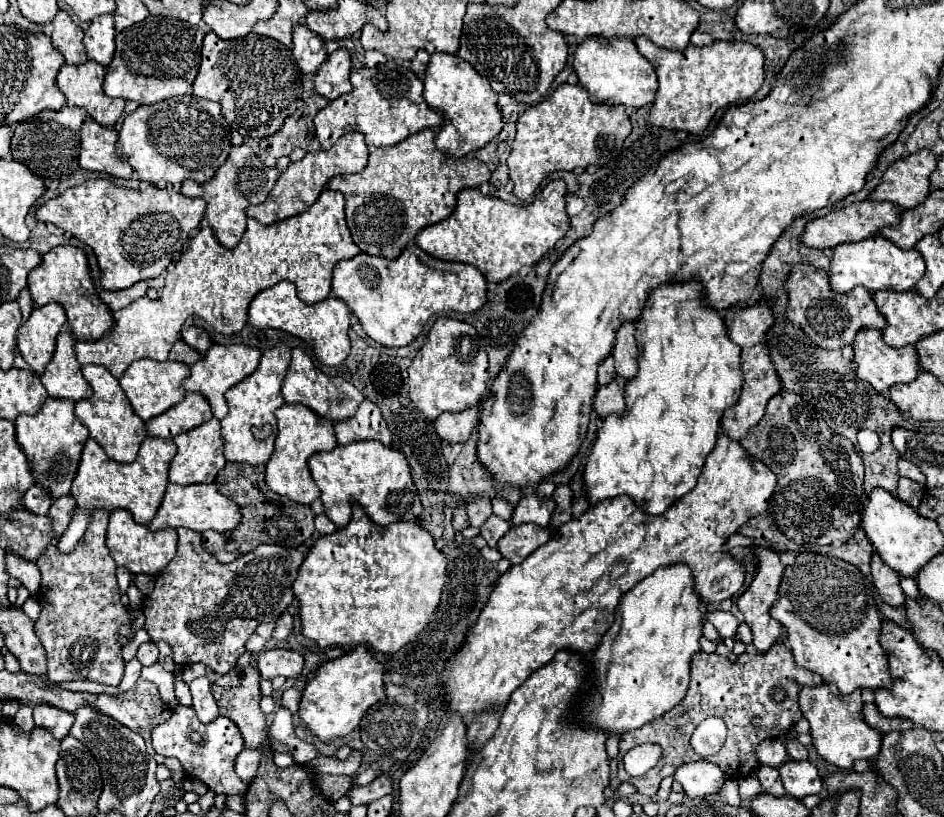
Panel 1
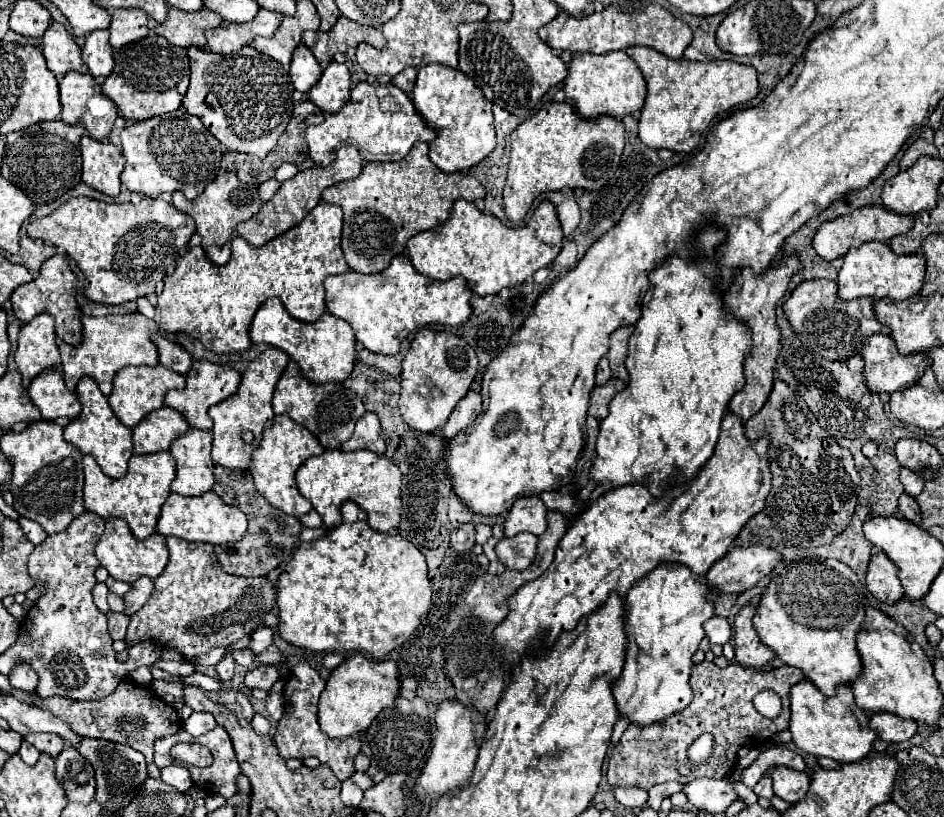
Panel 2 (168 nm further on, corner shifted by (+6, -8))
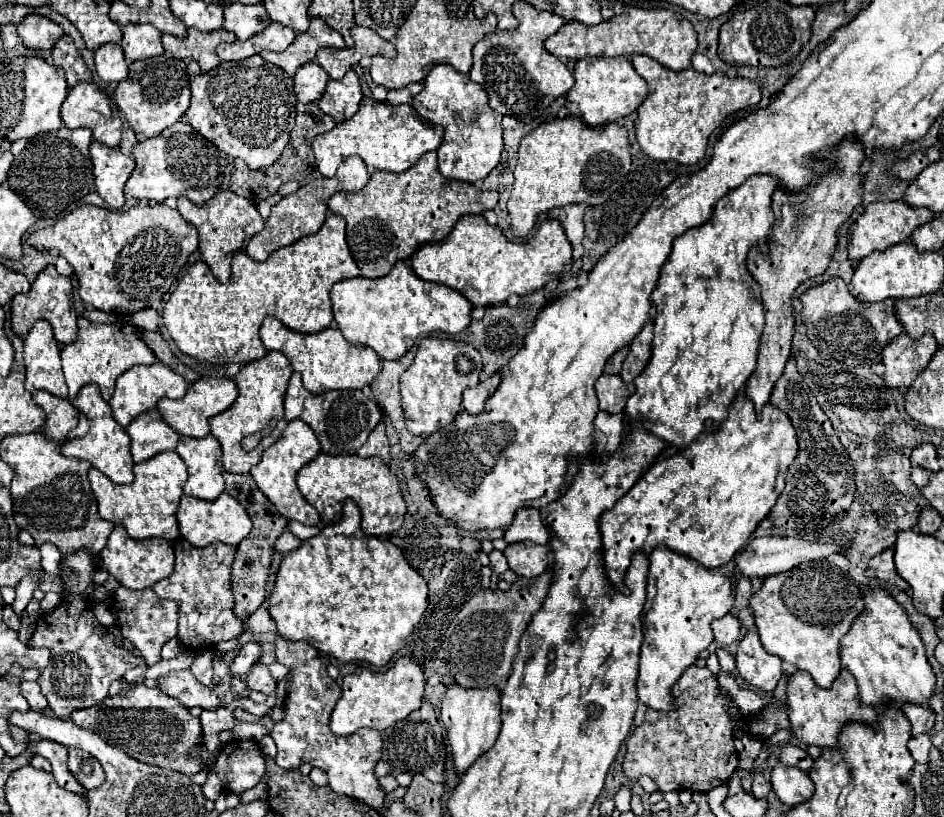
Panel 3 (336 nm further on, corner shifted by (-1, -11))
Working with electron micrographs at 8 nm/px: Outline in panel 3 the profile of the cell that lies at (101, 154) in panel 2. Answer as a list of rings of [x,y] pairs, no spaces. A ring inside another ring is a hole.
[[[92,142],[90,146],[96,192],[110,208],[120,208],[124,204],[124,184],[134,170],[134,160],[116,148]]]

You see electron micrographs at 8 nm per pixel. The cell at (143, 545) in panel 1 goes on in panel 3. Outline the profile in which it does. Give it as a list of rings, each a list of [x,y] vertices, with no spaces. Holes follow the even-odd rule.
[[[116,526],[112,530],[112,534],[108,536],[108,542],[104,546],[104,550],[100,552],[102,556],[102,564],[104,568],[126,588],[130,590],[144,590],[144,588],[152,588],[154,582],[166,578],[172,574],[174,568],[174,549],[172,542],[164,540],[164,538],[150,538],[150,540],[142,540],[136,542],[128,536],[128,532],[122,526]]]

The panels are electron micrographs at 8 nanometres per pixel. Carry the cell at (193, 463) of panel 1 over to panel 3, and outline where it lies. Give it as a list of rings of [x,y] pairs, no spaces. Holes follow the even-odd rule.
[[[212,434],[206,438],[184,436],[178,440],[176,452],[188,466],[184,494],[202,500],[216,500],[224,492],[220,442]]]

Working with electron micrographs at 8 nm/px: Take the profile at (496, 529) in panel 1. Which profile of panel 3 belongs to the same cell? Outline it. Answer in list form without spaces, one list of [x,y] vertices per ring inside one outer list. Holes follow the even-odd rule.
[[[494,550],[494,552],[490,554],[490,568],[492,568],[496,574],[504,574],[504,572],[508,570],[508,564],[506,564],[506,558],[504,558],[502,552]]]

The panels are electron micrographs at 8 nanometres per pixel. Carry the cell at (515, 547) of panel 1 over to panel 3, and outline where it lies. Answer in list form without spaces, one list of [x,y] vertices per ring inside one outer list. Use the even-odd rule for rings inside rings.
[[[534,542],[508,544],[508,548],[504,550],[504,556],[508,560],[510,570],[514,570],[518,576],[524,576],[524,578],[540,576],[550,564],[550,548]]]

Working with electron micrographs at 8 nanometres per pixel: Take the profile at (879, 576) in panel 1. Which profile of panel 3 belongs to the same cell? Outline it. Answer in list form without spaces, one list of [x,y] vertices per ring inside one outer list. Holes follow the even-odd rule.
[[[888,548],[886,552],[880,552],[878,556],[874,556],[874,560],[870,560],[868,568],[874,572],[876,578],[880,578],[880,580],[884,580],[888,584],[894,584],[900,590],[908,590],[908,584],[896,572],[896,566],[894,566],[894,550],[892,548]]]

